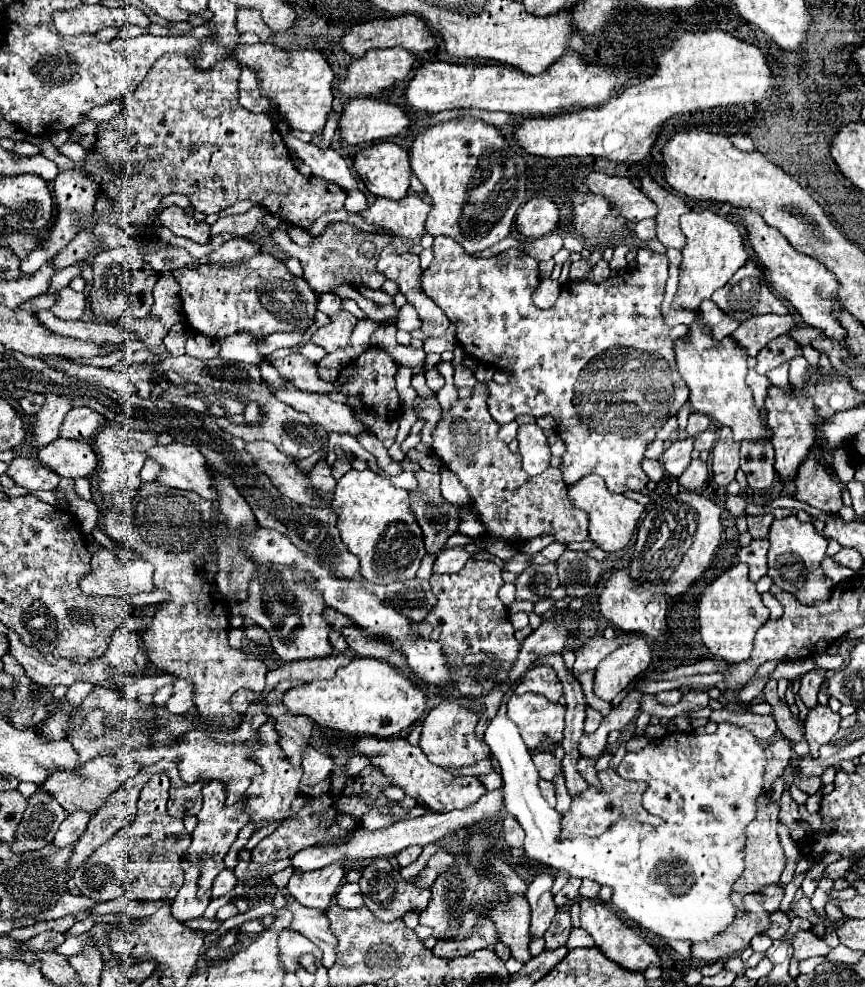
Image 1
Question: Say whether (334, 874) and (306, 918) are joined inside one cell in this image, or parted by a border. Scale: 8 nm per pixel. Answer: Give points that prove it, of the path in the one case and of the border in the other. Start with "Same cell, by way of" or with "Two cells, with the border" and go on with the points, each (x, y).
Two cells, with the border (290, 899), (298, 901), (298, 903), (301, 903), (304, 907), (307, 907), (308, 909), (315, 909), (316, 911), (325, 912)

